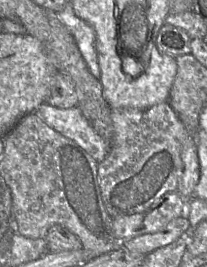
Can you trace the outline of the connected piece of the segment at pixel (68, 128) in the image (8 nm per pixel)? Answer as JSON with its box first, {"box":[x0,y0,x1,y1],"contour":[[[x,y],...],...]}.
{"box":[35,103,110,163],"contour":[[[42,103],[35,112],[49,127],[73,140],[98,163],[108,155],[110,143],[94,130],[78,106],[62,109]]]}

